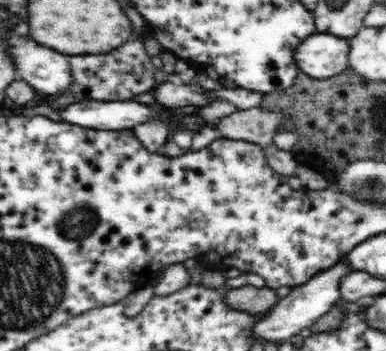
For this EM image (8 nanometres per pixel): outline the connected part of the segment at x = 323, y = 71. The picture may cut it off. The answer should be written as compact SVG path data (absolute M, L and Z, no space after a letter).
M316 32L301 40L293 51L293 62L310 77L329 78L348 69L348 51L348 38Z

